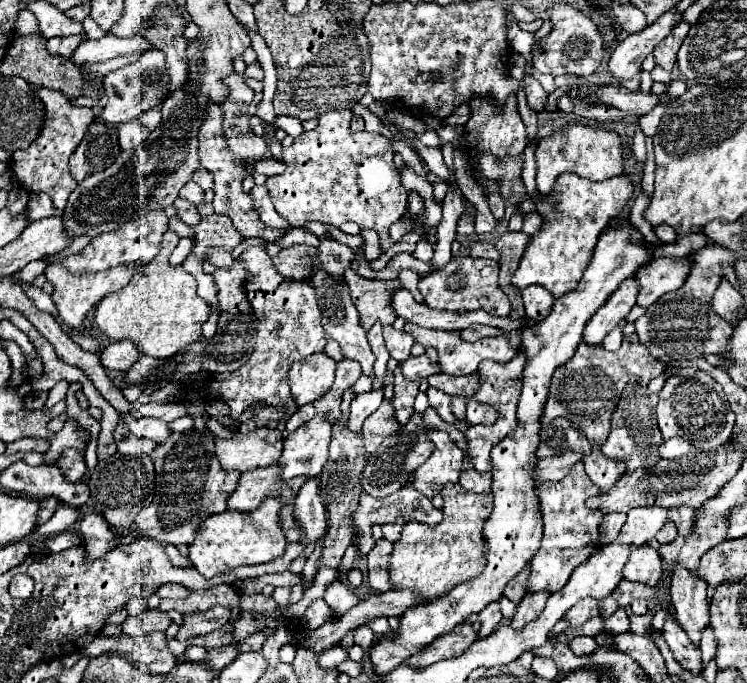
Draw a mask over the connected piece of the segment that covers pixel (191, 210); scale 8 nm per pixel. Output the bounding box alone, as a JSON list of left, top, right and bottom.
[173,199,201,225]

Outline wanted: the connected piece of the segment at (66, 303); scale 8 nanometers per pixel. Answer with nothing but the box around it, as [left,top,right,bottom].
[45,265,137,329]

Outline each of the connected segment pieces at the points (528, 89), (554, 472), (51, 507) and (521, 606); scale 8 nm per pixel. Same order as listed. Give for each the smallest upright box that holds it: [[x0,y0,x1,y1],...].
[[521,73,547,113],[533,453,583,483],[35,497,59,527],[509,591,551,627]]

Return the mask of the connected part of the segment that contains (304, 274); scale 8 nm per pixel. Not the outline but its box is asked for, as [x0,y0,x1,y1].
[273,245,319,279]

